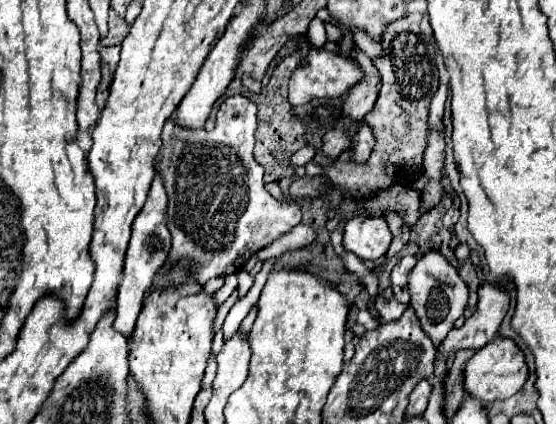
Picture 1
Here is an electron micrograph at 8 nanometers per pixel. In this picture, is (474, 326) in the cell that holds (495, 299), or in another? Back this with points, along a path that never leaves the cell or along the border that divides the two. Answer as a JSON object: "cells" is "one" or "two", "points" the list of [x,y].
{"cells":"one","points":[[489,316]]}

